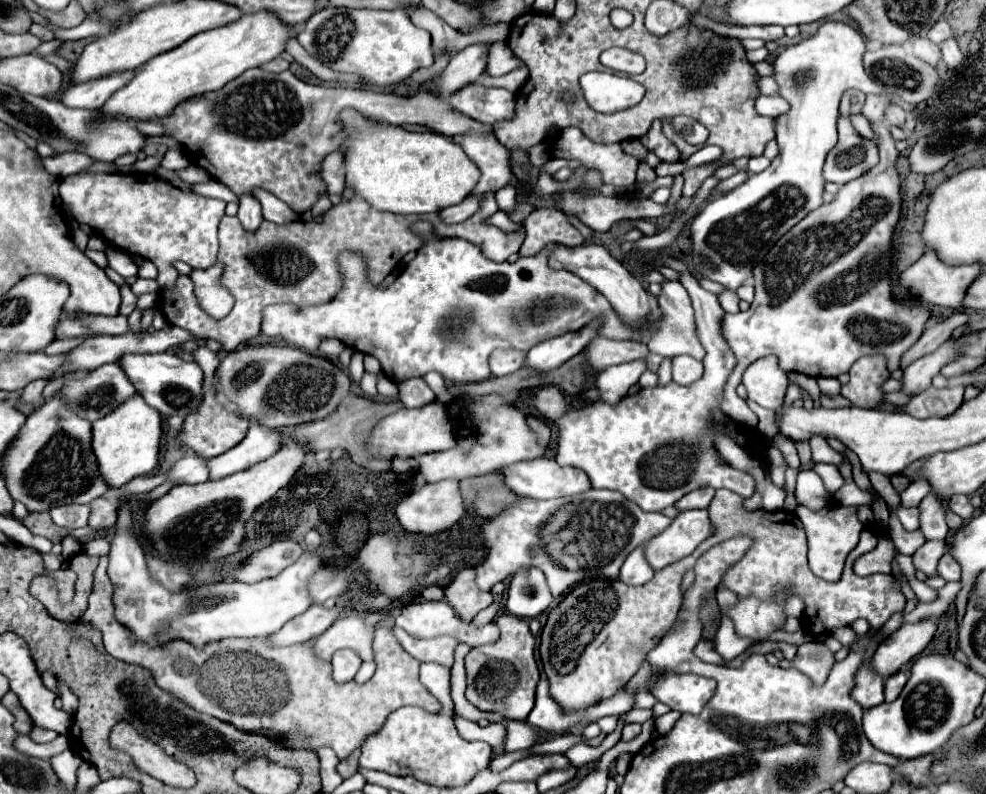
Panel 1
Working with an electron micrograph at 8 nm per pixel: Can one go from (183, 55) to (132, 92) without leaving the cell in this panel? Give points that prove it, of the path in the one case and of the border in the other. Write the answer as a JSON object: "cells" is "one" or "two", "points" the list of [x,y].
{"cells":"one","points":[[155,73]]}

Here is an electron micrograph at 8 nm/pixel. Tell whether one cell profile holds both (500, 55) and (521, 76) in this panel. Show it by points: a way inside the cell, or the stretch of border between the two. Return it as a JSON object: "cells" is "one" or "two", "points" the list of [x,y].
{"cells":"two","points":[[486,72],[491,77],[500,77],[505,76],[506,74],[509,74],[511,71],[513,71]]}

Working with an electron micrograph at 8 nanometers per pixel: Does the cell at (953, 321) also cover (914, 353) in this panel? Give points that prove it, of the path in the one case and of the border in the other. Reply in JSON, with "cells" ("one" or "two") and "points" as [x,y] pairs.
{"cells":"one","points":[[933,334]]}

